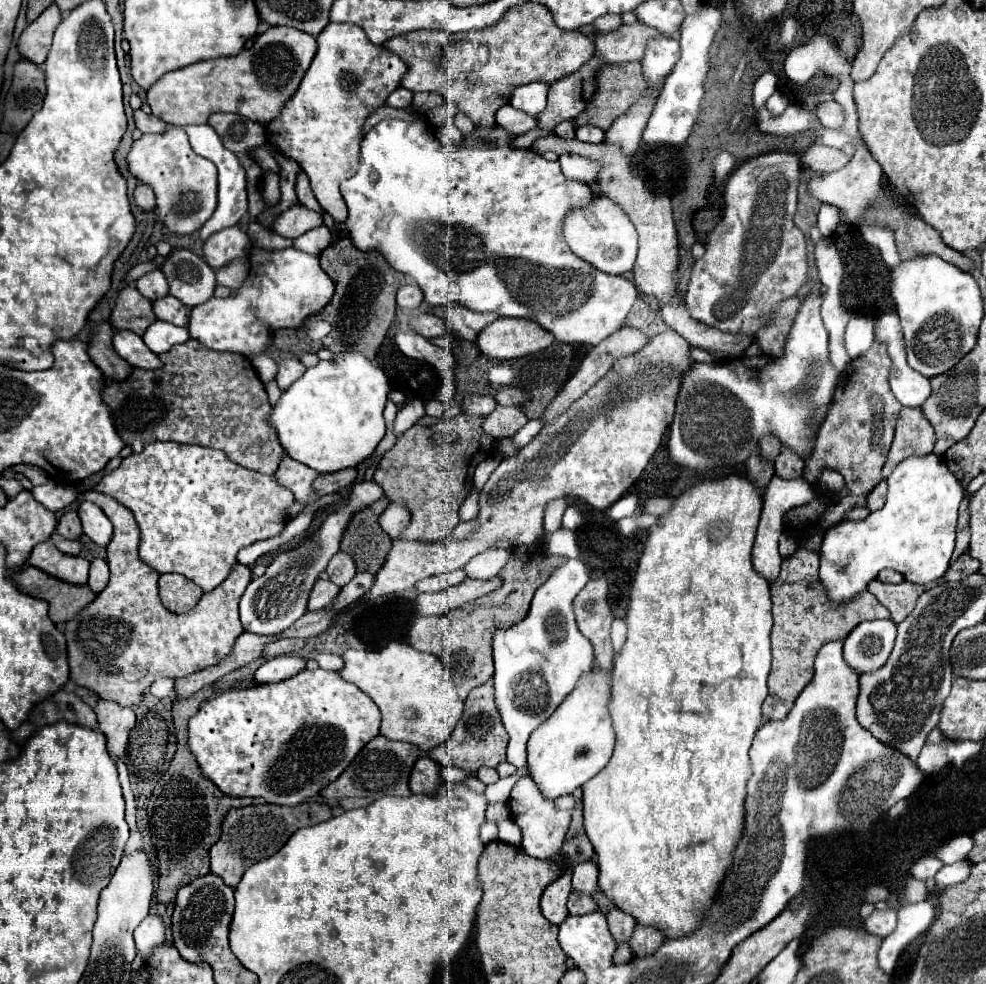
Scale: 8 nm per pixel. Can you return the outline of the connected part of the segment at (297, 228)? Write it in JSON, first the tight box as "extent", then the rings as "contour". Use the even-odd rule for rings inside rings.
{"extent":[273,205,323,239],"contour":[[[293,205],[283,215],[279,215],[273,223],[273,231],[287,239],[297,239],[299,235],[307,233],[313,227],[319,227],[323,223],[323,217],[315,211],[309,211],[303,205]]]}

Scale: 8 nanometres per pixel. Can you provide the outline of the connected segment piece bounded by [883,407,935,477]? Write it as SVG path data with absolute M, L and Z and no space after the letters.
M903 407L895 427L895 439L883 467L883 477L895 469L905 457L929 455L935 445L935 433L919 407Z

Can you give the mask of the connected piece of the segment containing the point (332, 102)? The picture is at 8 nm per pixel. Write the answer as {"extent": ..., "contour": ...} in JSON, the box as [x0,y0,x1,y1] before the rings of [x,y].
{"extent":[265,23,407,223],"contour":[[[329,23],[317,35],[317,43],[317,55],[297,93],[281,109],[281,117],[265,125],[265,137],[271,147],[299,163],[311,181],[319,205],[335,223],[343,223],[347,207],[339,185],[357,171],[363,125],[375,109],[385,105],[385,97],[399,87],[407,65],[399,55],[373,45],[361,27],[351,23]]]}

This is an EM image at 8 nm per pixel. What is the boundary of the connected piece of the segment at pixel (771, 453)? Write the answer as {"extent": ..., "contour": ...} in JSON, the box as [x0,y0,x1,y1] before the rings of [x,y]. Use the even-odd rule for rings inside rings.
{"extent":[761,435,781,461],"contour":[[[765,435],[761,441],[761,453],[763,457],[767,457],[769,461],[773,461],[777,455],[779,455],[779,449],[781,449],[781,441],[775,437],[775,435]]]}

